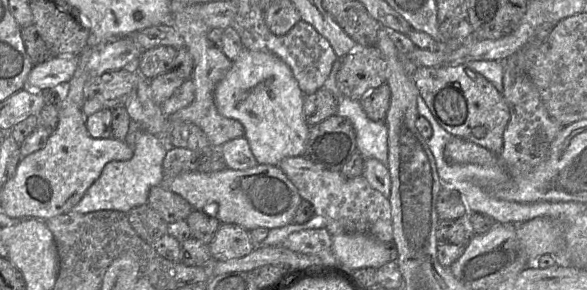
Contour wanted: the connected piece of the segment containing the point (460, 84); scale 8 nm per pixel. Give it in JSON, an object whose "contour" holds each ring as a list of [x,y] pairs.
{"contour":[[[466,65],[418,66],[412,76],[420,96],[443,129],[499,156],[510,114],[504,97],[491,82]]]}

